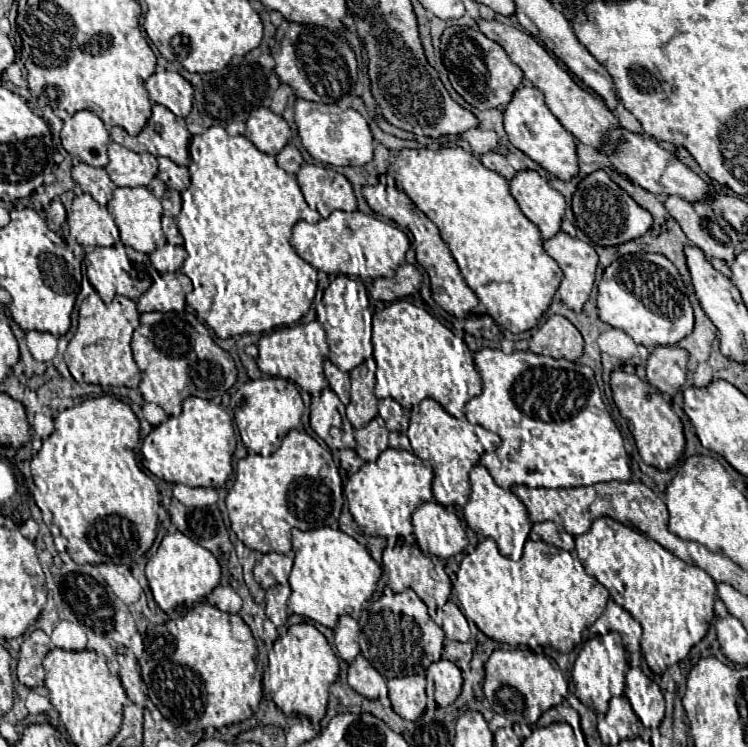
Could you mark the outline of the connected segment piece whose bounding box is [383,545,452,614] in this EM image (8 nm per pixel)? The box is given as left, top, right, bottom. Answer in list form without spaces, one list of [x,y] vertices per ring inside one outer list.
[[[395,546],[386,548],[383,552],[383,572],[389,578],[389,588],[393,592],[403,592],[407,588],[415,590],[415,594],[427,604],[429,612],[433,614],[437,606],[443,606],[449,600],[452,585],[451,582],[445,582],[443,578],[439,578],[439,574],[435,572],[435,564],[417,548],[417,546]]]

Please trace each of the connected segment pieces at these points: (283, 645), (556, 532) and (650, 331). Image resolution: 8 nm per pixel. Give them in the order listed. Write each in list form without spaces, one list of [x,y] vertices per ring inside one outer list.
[[[295,624],[289,626],[285,636],[277,638],[273,644],[273,650],[268,655],[268,666],[264,672],[262,685],[263,694],[267,700],[272,700],[277,704],[279,710],[283,710],[285,716],[291,712],[307,716],[313,724],[319,724],[325,718],[327,710],[327,696],[329,696],[329,686],[335,682],[339,674],[339,658],[335,656],[333,648],[329,646],[327,638],[313,626],[313,624]]]
[[[541,522],[541,524],[533,524],[531,528],[531,540],[543,540],[551,546],[556,546],[571,553],[575,552],[575,539],[567,533],[562,526],[555,522]]]
[[[625,254],[611,262],[599,282],[599,318],[629,334],[645,348],[677,344],[693,330],[693,308],[679,270],[661,254]]]

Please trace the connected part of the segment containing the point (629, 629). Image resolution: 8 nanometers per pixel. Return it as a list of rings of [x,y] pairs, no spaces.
[[[613,600],[607,602],[605,612],[595,620],[591,626],[593,634],[607,634],[607,632],[619,632],[623,646],[627,652],[639,652],[639,640],[641,640],[641,624],[621,606],[617,606]]]

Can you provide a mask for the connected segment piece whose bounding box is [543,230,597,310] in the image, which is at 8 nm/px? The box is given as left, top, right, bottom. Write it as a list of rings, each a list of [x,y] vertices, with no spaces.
[[[559,230],[553,238],[545,240],[543,248],[563,270],[563,280],[559,284],[557,296],[571,310],[581,310],[595,282],[595,250],[587,242],[573,238],[563,230]]]

